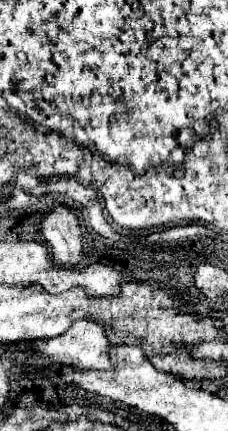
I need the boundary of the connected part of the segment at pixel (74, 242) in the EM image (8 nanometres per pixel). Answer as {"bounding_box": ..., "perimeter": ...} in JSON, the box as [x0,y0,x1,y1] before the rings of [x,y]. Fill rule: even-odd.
{"bounding_box":[40,206,82,266],"perimeter":[[[58,206],[42,216],[40,234],[44,238],[42,242],[48,244],[52,252],[52,262],[68,266],[82,258],[82,232],[78,218],[66,206]]]}

